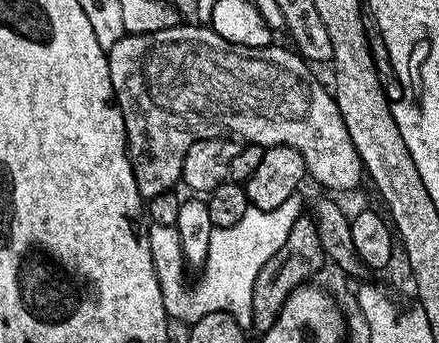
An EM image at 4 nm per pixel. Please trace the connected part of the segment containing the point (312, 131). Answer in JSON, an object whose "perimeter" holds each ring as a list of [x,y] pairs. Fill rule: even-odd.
{"perimeter":[[[191,24],[185,26],[166,26],[155,34],[128,34],[122,35],[122,39],[108,52],[110,59],[110,79],[114,89],[114,101],[118,103],[120,112],[124,116],[124,128],[126,129],[126,148],[130,155],[130,163],[134,166],[136,176],[136,188],[141,192],[143,199],[149,200],[173,191],[174,185],[179,185],[182,177],[182,165],[184,156],[192,144],[196,144],[205,138],[221,138],[223,136],[233,136],[243,143],[251,146],[287,146],[296,148],[300,156],[304,156],[307,175],[311,179],[315,178],[322,186],[327,186],[330,190],[354,190],[364,182],[364,171],[362,161],[352,144],[352,136],[348,136],[348,128],[340,116],[338,106],[334,102],[334,95],[329,89],[322,87],[322,82],[313,74],[311,67],[305,58],[296,53],[293,49],[285,50],[282,46],[271,44],[261,48],[244,48],[240,44],[232,44],[228,40],[221,38],[218,33],[211,30],[209,25]]]}

